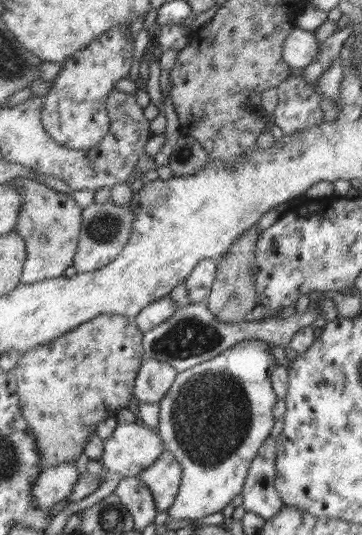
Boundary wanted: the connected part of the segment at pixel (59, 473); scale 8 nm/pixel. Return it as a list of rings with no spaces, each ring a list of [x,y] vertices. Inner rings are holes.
[[[75,460],[44,467],[31,488],[36,507],[42,511],[50,511],[59,502],[68,501],[79,478]]]

